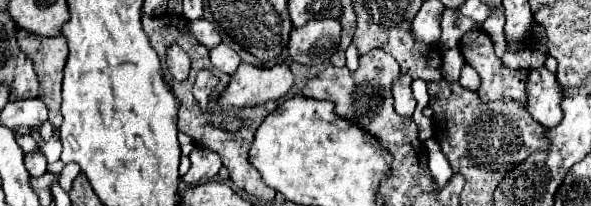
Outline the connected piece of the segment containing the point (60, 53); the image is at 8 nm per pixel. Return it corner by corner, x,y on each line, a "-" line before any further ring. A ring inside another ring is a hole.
17,30
17,44
21,52
25,52
39,76
39,98
49,108
49,122
59,128
61,126
61,80
63,66
67,58
67,42
63,36
57,38
41,38
37,34
29,34
27,30

